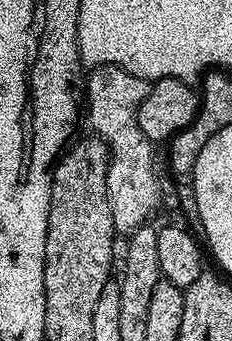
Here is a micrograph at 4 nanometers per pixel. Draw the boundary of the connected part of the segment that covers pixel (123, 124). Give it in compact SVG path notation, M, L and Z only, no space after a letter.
M94 67L88 72L83 99L89 102L89 123L94 127L96 138L109 144L109 168L107 169L107 201L111 205L111 221L118 236L128 237L135 229L146 226L149 219L159 211L161 190L155 177L155 145L139 129L139 105L147 97L150 80L140 79L124 71L122 67Z

